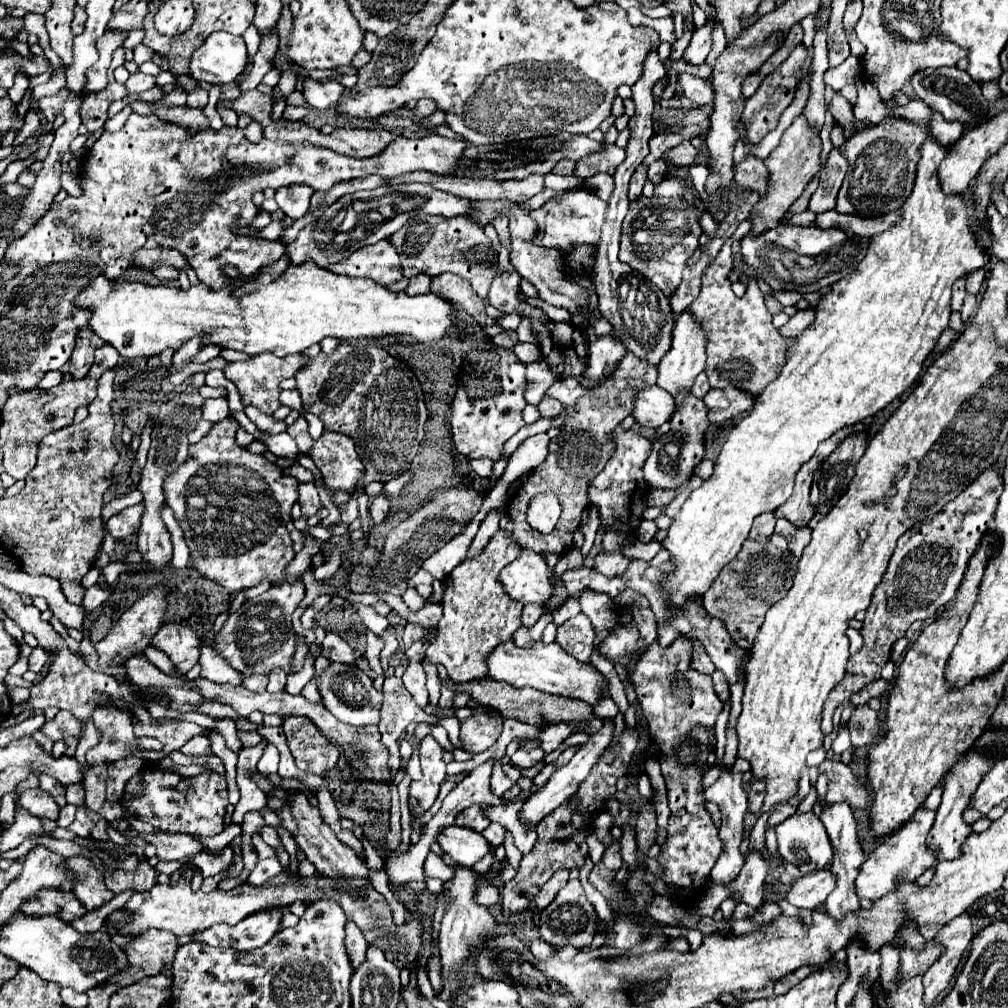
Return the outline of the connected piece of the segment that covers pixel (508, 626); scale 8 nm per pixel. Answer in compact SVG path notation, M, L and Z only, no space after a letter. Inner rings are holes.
M498 530L484 552L478 558L462 562L446 578L446 592L442 598L444 616L438 622L438 634L426 650L426 660L432 664L444 664L448 676L456 684L464 684L476 678L486 678L486 656L506 640L512 640L514 630L520 628L522 604L506 596L498 582L500 570L520 554L516 540Z

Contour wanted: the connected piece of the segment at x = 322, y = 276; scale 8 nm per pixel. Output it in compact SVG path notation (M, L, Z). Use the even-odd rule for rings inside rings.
M310 260L300 266L290 264L282 276L242 296L234 296L234 292L244 284L254 282L254 276L238 276L234 266L226 266L224 274L232 284L218 290L202 282L188 290L182 290L180 286L116 282L100 274L76 296L76 304L78 308L92 312L88 328L128 360L150 358L162 354L166 348L176 352L182 342L200 334L206 334L202 340L204 346L218 344L220 348L238 350L250 356L268 350L282 358L298 354L326 336L350 340L410 334L420 342L434 342L454 328L450 304L436 294L406 296L404 292L390 292L366 278L332 274Z

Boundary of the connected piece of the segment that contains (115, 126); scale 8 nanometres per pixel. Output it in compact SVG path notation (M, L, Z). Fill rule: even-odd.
M126 106L122 112L118 112L116 116L112 116L112 118L108 118L106 120L106 124L104 124L104 130L106 132L116 132L116 130L120 130L122 126L124 126L124 122L126 122L126 118L132 114L132 108L130 106Z

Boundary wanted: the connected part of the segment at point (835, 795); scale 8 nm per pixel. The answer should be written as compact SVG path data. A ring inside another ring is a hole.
M826 760L818 766L818 770L822 774L828 776L828 792L826 792L826 798L824 802L832 804L832 802L844 802L848 800L848 804L856 810L856 808L868 808L870 806L870 792L866 790L866 786L852 774L852 770L844 764L844 762L832 762L832 760Z

